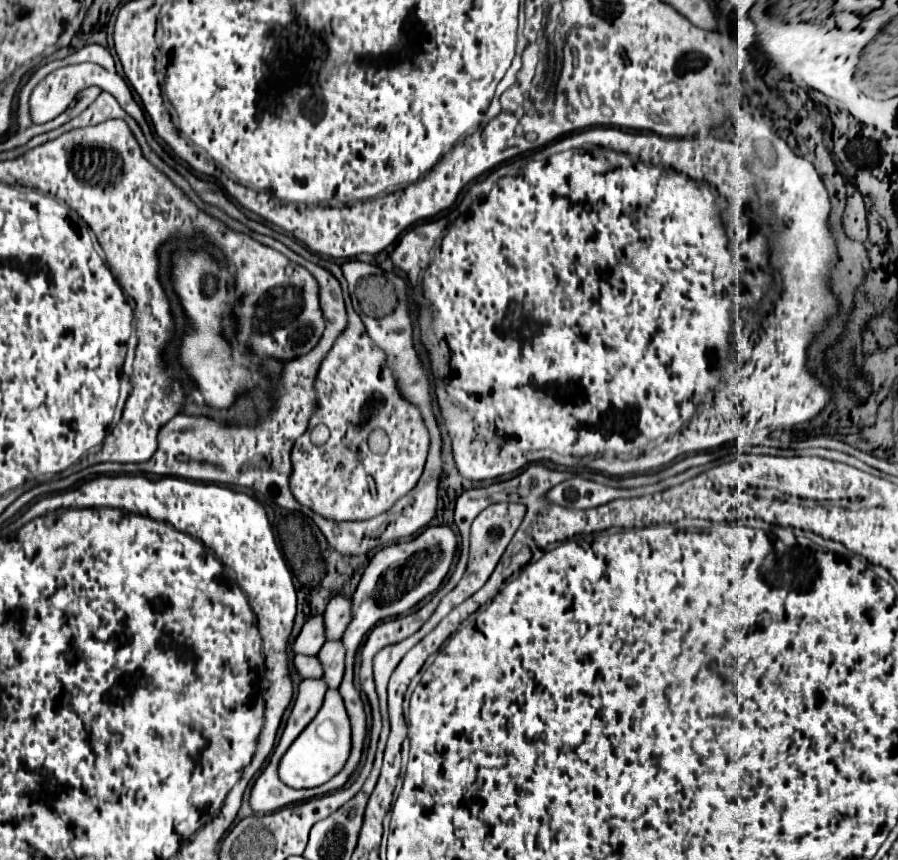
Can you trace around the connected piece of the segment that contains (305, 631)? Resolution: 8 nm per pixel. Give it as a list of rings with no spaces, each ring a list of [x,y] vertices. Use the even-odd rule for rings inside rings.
[[[314,616],[310,620],[306,620],[306,624],[302,626],[302,632],[298,634],[298,638],[292,644],[292,650],[296,654],[318,654],[322,644],[326,642],[324,636],[324,616]]]

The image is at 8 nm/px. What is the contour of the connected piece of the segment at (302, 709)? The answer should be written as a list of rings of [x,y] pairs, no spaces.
[[[322,678],[302,680],[302,684],[298,688],[298,696],[294,700],[294,708],[292,708],[290,716],[288,716],[284,732],[288,730],[288,734],[292,738],[296,738],[306,728],[306,724],[318,714],[318,710],[322,708],[326,690],[328,690],[328,686],[326,686],[326,682]]]

